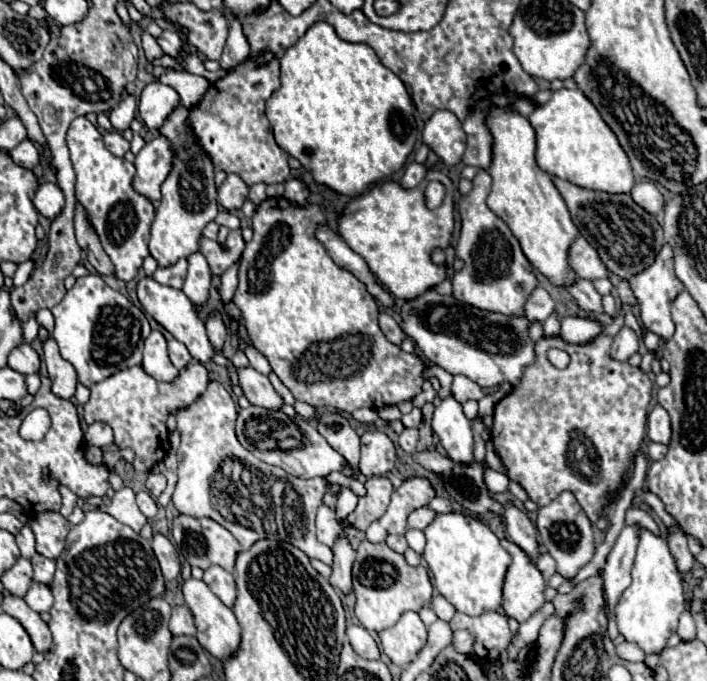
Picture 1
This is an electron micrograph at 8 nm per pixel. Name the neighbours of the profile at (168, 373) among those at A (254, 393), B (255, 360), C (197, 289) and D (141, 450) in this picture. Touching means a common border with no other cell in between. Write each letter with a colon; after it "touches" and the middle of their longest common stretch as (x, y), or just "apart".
A: apart
B: apart
C: apart
D: touches (157, 379)

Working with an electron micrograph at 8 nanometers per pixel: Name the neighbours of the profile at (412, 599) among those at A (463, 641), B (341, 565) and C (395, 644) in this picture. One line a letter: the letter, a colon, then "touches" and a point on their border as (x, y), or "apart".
A: apart
B: touches (351, 572)
C: touches (398, 620)

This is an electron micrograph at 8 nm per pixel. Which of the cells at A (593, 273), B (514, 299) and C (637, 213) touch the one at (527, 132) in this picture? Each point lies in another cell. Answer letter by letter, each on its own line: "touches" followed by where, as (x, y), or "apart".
A: touches (568, 260)
B: touches (506, 224)
C: touches (565, 204)

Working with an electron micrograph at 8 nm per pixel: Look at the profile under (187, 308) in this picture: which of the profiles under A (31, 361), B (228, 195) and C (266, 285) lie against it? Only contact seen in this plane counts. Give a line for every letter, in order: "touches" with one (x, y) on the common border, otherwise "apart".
A: apart
B: apart
C: apart

